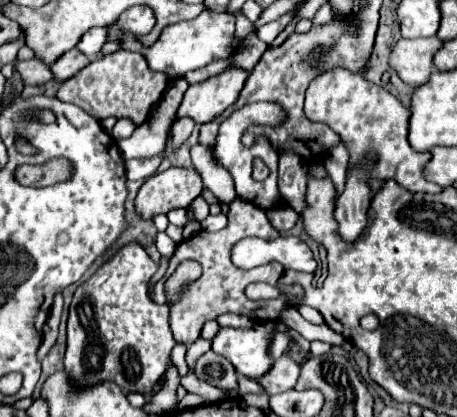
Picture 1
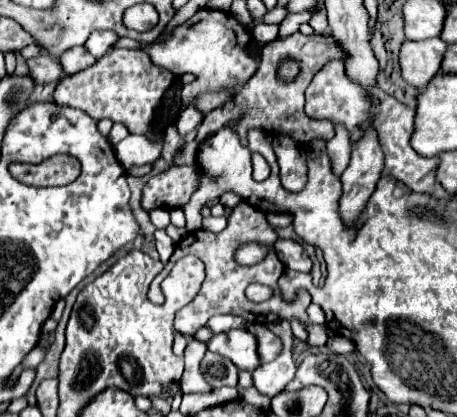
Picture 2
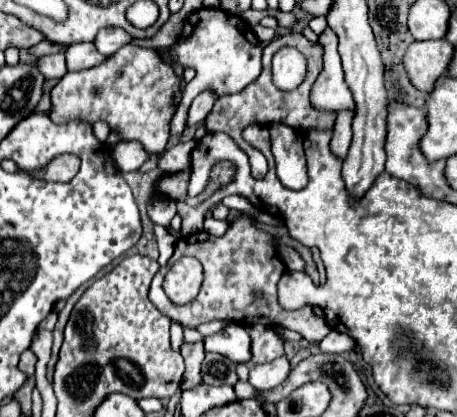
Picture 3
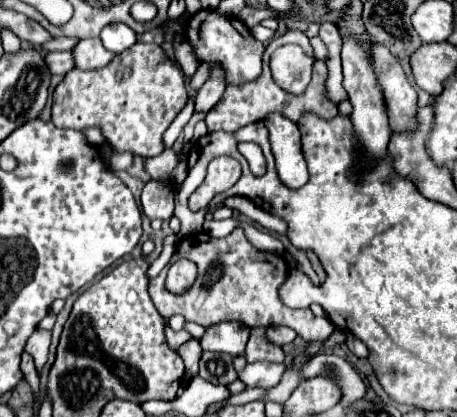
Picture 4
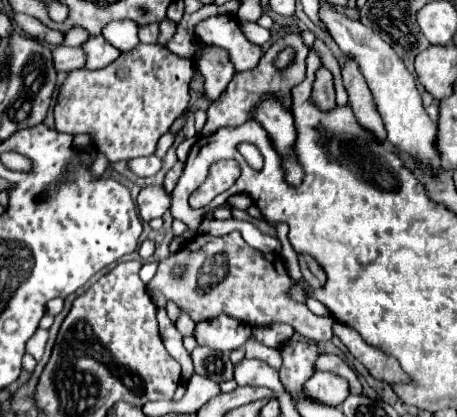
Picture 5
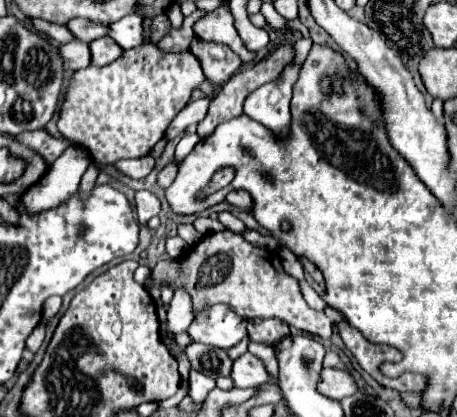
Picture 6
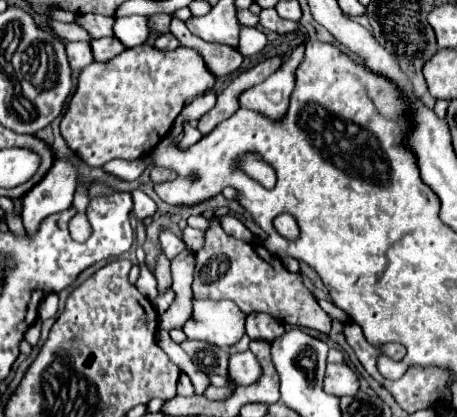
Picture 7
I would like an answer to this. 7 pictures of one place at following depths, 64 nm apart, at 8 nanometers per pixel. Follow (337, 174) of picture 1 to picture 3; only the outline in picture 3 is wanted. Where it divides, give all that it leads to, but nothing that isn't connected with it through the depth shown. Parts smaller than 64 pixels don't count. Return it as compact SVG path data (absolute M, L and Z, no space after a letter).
M340 110L340 116L336 118L336 126L334 126L334 138L332 138L332 152L340 158L344 158L348 154L348 146L352 142L352 130L350 130L350 122L352 122L352 112Z

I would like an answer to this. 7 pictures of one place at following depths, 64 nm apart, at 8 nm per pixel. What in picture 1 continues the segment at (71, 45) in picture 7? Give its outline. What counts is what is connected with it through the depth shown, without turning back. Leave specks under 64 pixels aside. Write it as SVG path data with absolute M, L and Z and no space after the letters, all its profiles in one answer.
M40 58L18 62L18 70L24 78L24 84L28 84L28 86L38 86L38 84L46 84L46 82L54 80L50 66L46 62L42 62Z

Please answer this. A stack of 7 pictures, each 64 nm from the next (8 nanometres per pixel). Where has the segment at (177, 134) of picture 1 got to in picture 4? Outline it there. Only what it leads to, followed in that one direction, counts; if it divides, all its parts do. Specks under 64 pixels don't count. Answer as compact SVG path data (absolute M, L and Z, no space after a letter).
M214 66L208 80L204 82L204 86L200 88L198 96L196 96L196 104L194 108L198 112L208 112L210 108L214 108L214 104L222 98L226 90L226 76L224 76L224 70L220 66Z

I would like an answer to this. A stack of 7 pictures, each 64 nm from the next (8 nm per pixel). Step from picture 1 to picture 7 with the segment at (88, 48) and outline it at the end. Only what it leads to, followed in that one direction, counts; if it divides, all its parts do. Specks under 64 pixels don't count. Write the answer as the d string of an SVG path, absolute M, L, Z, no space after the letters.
M126 16L118 18L114 24L114 36L126 46L140 46L148 40L150 28L146 16Z

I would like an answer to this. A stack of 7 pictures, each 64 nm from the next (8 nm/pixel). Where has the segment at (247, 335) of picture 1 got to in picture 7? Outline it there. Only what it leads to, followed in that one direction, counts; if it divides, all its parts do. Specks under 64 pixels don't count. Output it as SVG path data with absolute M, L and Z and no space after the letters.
M192 298L192 316L182 326L184 334L220 348L236 344L244 336L246 314L232 302L208 302Z

